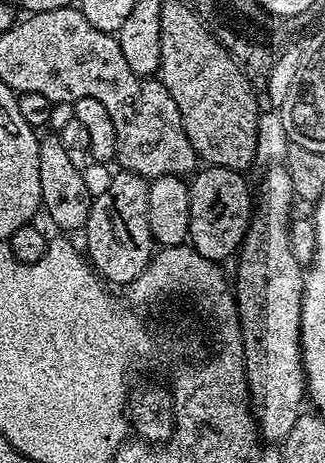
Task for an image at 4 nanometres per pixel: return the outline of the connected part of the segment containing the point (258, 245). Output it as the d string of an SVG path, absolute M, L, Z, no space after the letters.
M279 164L279 166L269 167L263 174L263 183L260 184L259 190L257 186L257 205L254 207L247 234L243 237L243 245L237 251L239 267L235 270L235 278L233 274L235 305L239 307L239 331L243 337L243 367L247 373L247 390L251 393L253 413L262 441L267 444L282 443L283 438L289 436L289 428L293 428L293 424L297 424L301 413L299 405L305 402L307 398L307 373L303 371L303 347L299 345L299 321L301 320L301 312L303 311L303 279L305 277L305 270L301 265L301 259L295 255L291 247L291 220L293 217L291 205L296 205L296 202L297 199L293 192L293 180L289 180L289 172L286 165Z

